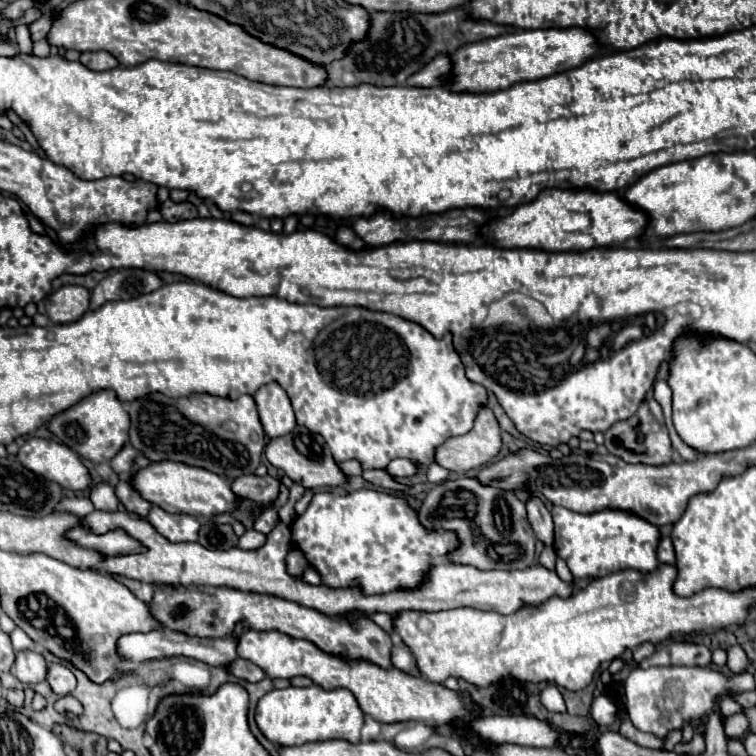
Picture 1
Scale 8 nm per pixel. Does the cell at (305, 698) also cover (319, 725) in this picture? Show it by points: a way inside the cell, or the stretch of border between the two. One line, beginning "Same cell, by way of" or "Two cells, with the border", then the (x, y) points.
Same cell, by way of (301, 712)

